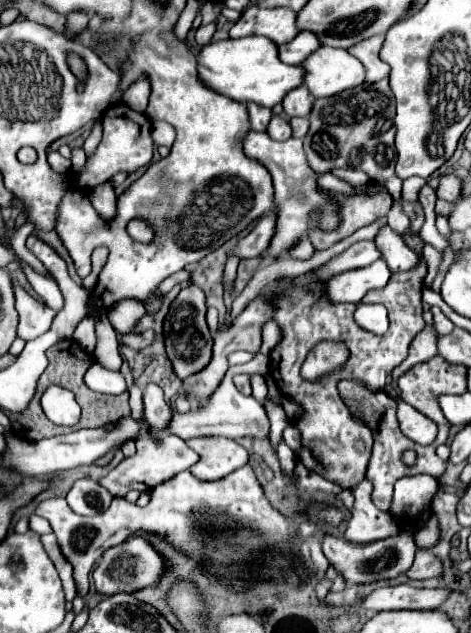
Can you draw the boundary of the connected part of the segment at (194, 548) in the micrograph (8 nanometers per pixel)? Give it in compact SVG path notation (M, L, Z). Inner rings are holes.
M249 463L217 481L201 481L193 477L191 471L181 471L151 491L151 501L147 507L137 507L125 499L113 499L105 513L81 517L69 509L65 499L53 497L41 501L35 513L51 523L61 553L73 565L77 593L81 597L87 595L89 573L97 559L101 559L109 547L123 543L135 533L153 533L171 543L175 551L199 559L205 571L219 585L235 593L243 593L265 579L265 567L255 567L255 563L265 561L267 553L273 549L289 553L295 539L293 521L269 503ZM241 563L249 575L241 575Z

